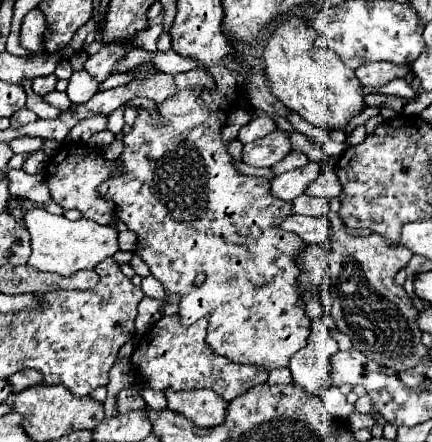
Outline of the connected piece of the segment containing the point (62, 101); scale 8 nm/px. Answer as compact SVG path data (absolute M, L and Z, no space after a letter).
M57 90L45 94L43 100L49 102L49 104L53 104L53 106L57 106L59 110L69 110L69 106L71 106L71 100L67 98L67 94L65 92L57 92Z

